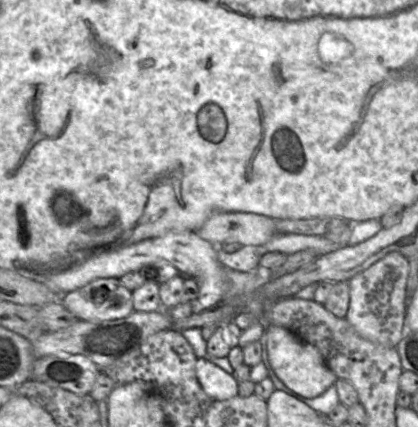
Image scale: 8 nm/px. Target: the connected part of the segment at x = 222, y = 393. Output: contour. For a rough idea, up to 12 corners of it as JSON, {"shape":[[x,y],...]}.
{"shape":[[205,358],[197,359],[196,376],[215,400],[238,395],[233,375]]}

